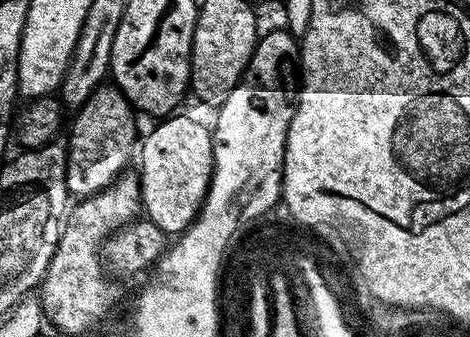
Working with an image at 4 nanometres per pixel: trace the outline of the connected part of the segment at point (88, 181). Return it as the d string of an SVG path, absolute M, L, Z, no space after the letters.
M100 86L80 104L83 105L71 124L71 140L66 141L67 190L75 198L95 196L108 188L126 169L123 167L135 140L136 113L118 88Z

